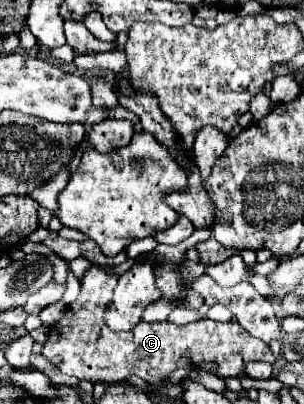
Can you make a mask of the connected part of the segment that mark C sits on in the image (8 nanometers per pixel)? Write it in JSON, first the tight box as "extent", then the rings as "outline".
{"extent":[42,265,276,387],"outline":[[[92,265],[84,279],[78,299],[68,307],[66,315],[50,327],[42,355],[66,375],[74,375],[86,381],[122,383],[128,375],[138,375],[150,385],[164,387],[166,377],[176,369],[194,369],[204,363],[216,363],[216,377],[238,377],[244,373],[246,363],[263,361],[273,364],[276,360],[266,343],[246,333],[236,321],[214,321],[198,319],[190,325],[178,327],[174,323],[146,323],[140,321],[132,331],[116,333],[110,331],[104,321],[104,303],[112,299],[118,277]]]}

